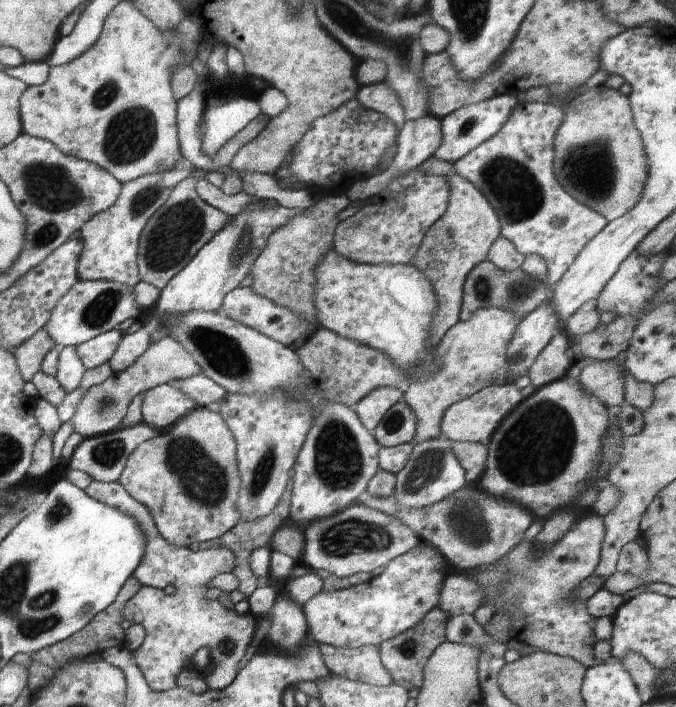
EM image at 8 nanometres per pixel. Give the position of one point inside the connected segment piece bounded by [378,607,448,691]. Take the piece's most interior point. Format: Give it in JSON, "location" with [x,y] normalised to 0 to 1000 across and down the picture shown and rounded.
{"location":[598,928]}

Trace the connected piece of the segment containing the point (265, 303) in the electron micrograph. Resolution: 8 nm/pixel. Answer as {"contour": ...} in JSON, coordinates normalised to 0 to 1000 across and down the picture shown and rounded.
{"contour":[[[370,406],[349,407],[342,413],[337,413],[328,424],[328,433],[322,436],[324,444],[336,446],[339,450],[355,455],[355,458],[367,461],[374,467],[379,467],[383,472],[391,472],[405,482],[414,484],[419,489],[435,492],[436,495],[444,494],[448,485],[450,475],[457,478],[459,474],[451,474],[456,470],[456,461],[447,455],[447,450],[432,438],[423,438],[420,433],[411,433],[385,419],[385,416],[376,416]]]}

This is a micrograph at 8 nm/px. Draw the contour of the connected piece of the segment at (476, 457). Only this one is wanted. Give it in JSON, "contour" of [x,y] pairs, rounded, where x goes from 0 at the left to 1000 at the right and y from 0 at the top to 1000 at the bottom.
{"contour":[[[672,624],[669,639],[686,662],[691,683],[704,683],[716,670],[723,634],[716,628]]]}

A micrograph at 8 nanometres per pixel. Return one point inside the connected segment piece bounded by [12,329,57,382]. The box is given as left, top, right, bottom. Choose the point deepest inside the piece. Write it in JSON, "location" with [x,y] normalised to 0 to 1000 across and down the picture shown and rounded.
{"location":[44,501]}

